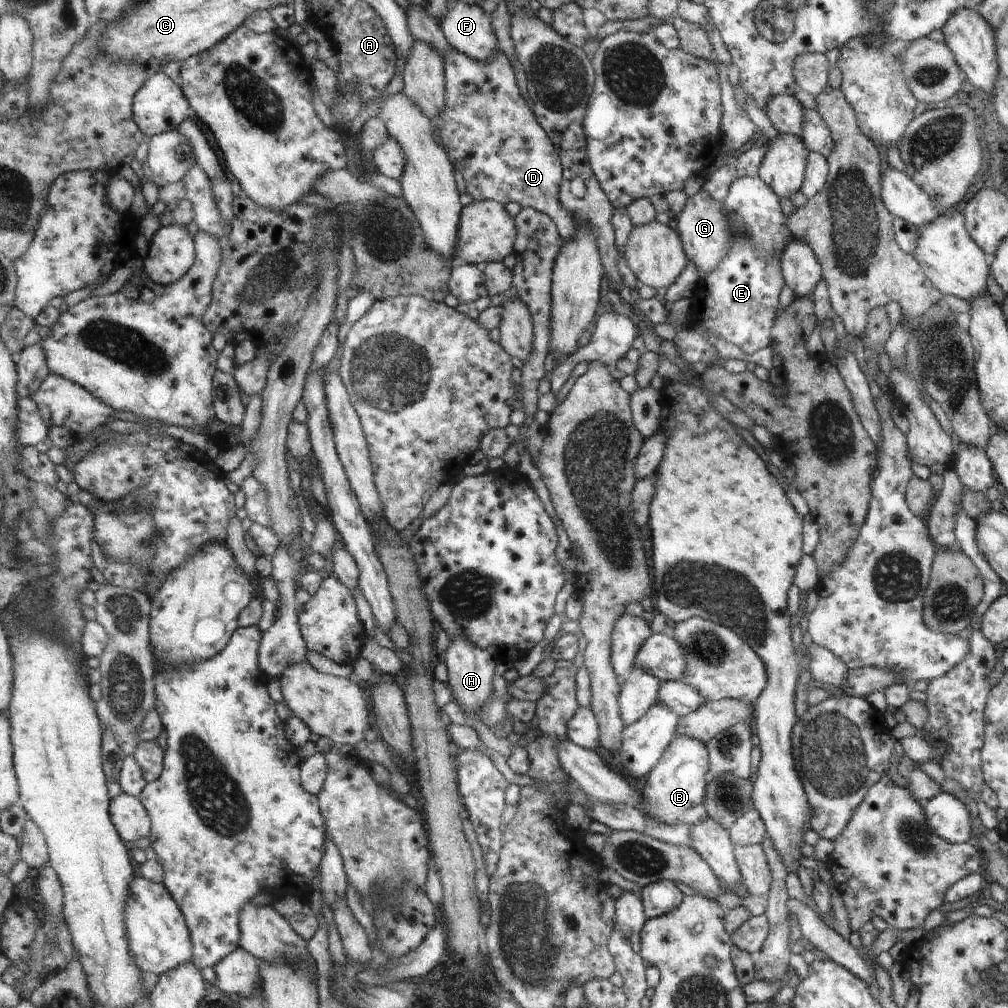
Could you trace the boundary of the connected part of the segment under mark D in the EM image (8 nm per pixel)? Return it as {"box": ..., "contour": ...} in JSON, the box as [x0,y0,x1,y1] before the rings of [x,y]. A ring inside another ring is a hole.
{"box":[434,48,578,240],"contour":[[[455,48],[445,52],[443,58],[447,108],[434,126],[449,158],[463,176],[467,192],[477,202],[517,202],[521,207],[541,210],[557,222],[565,240],[573,240],[578,226],[560,201],[561,159],[521,95],[511,60],[497,50],[489,62],[479,62]]]}

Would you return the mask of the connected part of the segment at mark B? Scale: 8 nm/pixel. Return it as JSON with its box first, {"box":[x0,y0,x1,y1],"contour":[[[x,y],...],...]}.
{"box":[639,738,708,826],"contour":[[[675,738],[659,764],[648,774],[646,785],[641,790],[647,802],[645,808],[639,810],[669,826],[677,822],[697,824],[704,804],[708,768],[708,751],[704,743],[693,738]]]}

